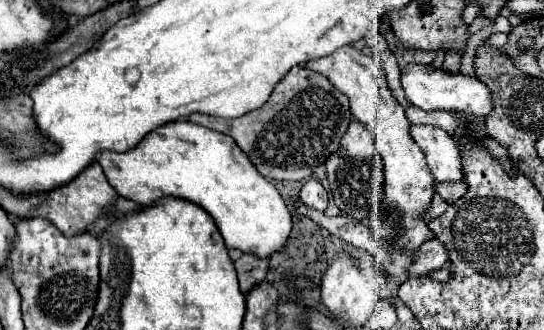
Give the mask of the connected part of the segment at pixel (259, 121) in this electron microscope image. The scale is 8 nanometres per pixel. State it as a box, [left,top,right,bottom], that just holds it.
[188,65,350,181]

